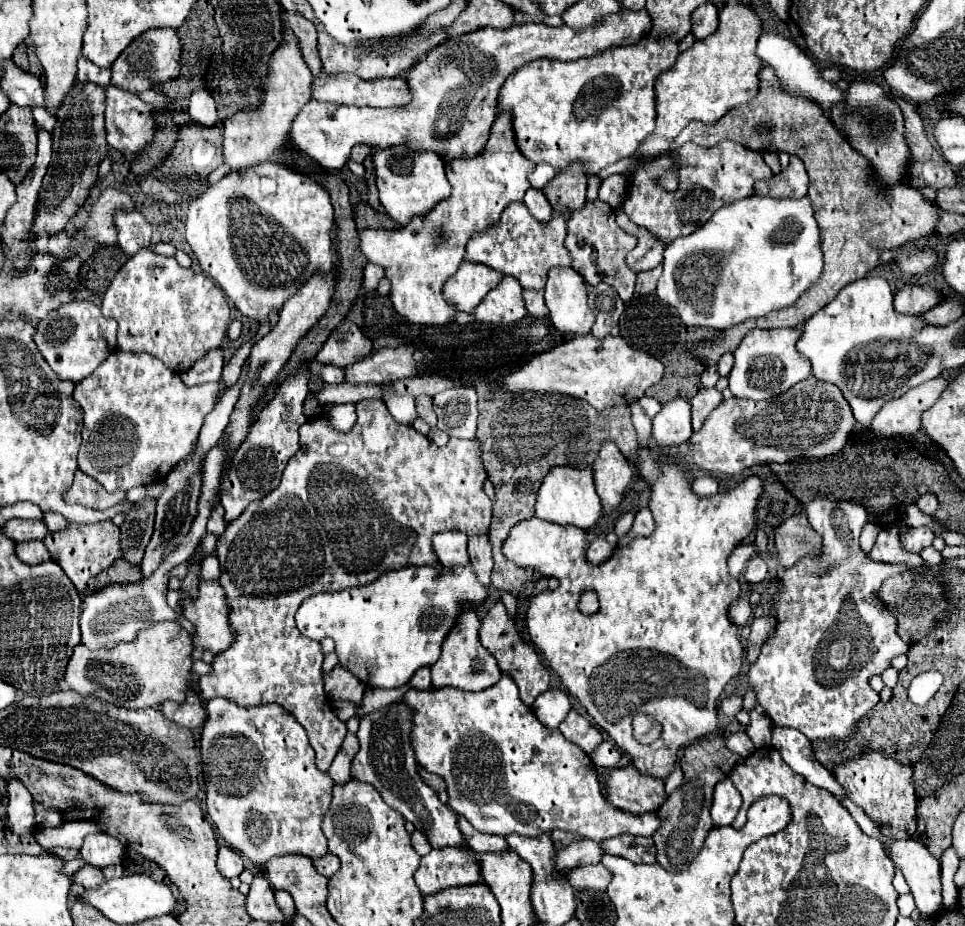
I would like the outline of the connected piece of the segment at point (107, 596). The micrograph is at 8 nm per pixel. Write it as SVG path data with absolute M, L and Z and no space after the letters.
M219 445L209 449L209 453L205 457L205 465L203 465L203 493L201 493L201 501L199 501L199 513L193 521L191 531L183 537L179 547L163 559L157 573L153 573L151 577L147 577L139 583L123 583L123 585L113 583L113 585L107 585L107 587L103 587L95 593L85 595L83 605L81 605L81 619L79 619L81 643L83 645L87 645L89 649L113 649L113 645L135 641L137 633L141 629L147 629L145 625L159 623L159 621L177 621L190 634L195 632L194 625L190 621L179 616L167 605L165 593L167 593L169 573L177 565L185 563L191 557L191 553L195 551L199 539L205 535L205 525L207 525L207 519L209 519L209 513L211 513L209 511L209 501L213 499L213 489L217 489L217 477L219 477L219 471L221 471L223 457L225 457L225 451Z

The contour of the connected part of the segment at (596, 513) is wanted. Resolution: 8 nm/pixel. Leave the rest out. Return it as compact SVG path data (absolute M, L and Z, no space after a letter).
M575 467L551 469L537 493L535 517L549 521L549 523L563 525L563 527L573 525L583 531L589 531L591 527L595 527L597 521L601 519L601 499L593 485L591 467L587 467L587 469L575 469Z

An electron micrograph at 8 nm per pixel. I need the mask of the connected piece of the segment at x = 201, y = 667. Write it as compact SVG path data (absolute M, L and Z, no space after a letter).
M194 651L192 655L193 665L192 671L194 674L198 676L209 674L212 670L211 665L205 663L202 660L202 652L201 651Z

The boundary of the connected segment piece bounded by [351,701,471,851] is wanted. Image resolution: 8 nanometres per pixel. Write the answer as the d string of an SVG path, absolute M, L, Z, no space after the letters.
M399 701L363 717L357 731L361 749L353 759L351 775L363 783L375 785L385 803L411 821L415 829L427 837L433 849L457 847L469 851L471 847L465 843L463 833L459 831L457 815L447 805L443 805L437 793L417 775L417 761L411 749L411 715L411 709Z

